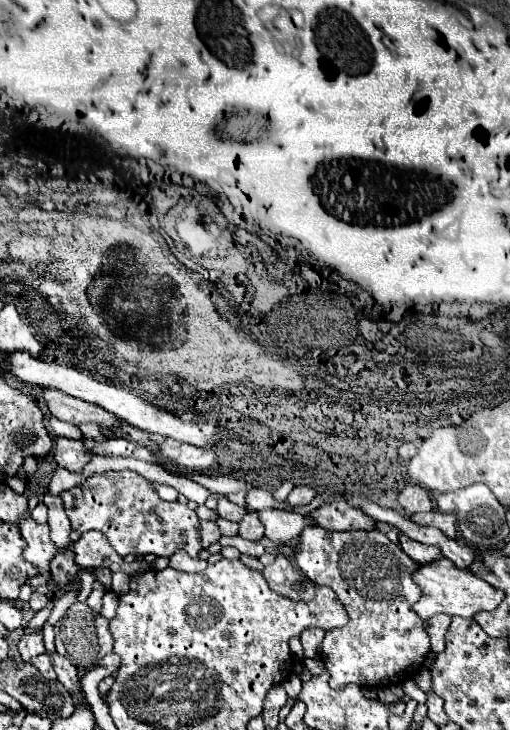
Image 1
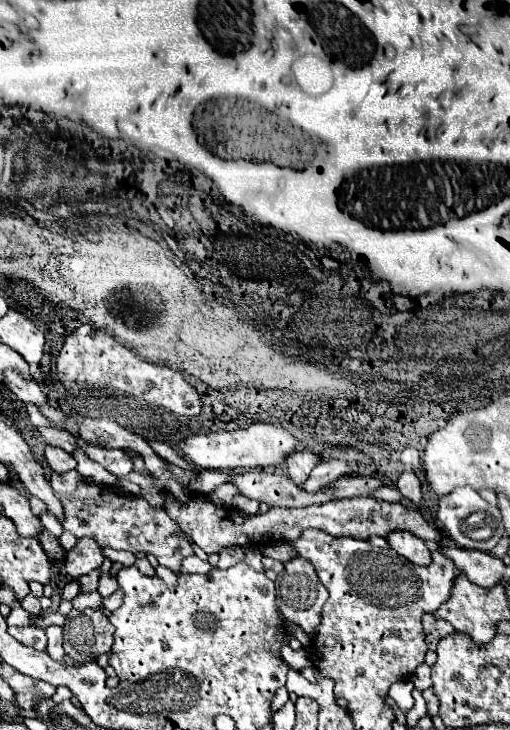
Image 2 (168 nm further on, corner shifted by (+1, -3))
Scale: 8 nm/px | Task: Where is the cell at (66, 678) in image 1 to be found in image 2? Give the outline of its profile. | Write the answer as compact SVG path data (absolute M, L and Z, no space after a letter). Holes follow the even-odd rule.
M48 627L46 629L48 637L48 647L46 653L54 661L64 661L64 649L62 649L62 627Z

